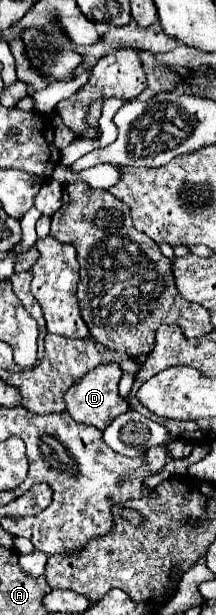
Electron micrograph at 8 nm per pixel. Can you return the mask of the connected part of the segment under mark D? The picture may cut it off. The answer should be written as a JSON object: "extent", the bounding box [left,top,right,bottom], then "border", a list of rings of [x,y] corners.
{"extent":[67,363,129,429],"border":[[[103,363],[97,369],[89,371],[79,383],[75,383],[67,395],[67,413],[73,417],[73,421],[77,423],[85,423],[85,425],[93,425],[97,429],[105,429],[115,417],[119,417],[121,413],[129,411],[129,405],[119,397],[117,393],[117,383],[121,379],[121,369],[115,363]]]}

